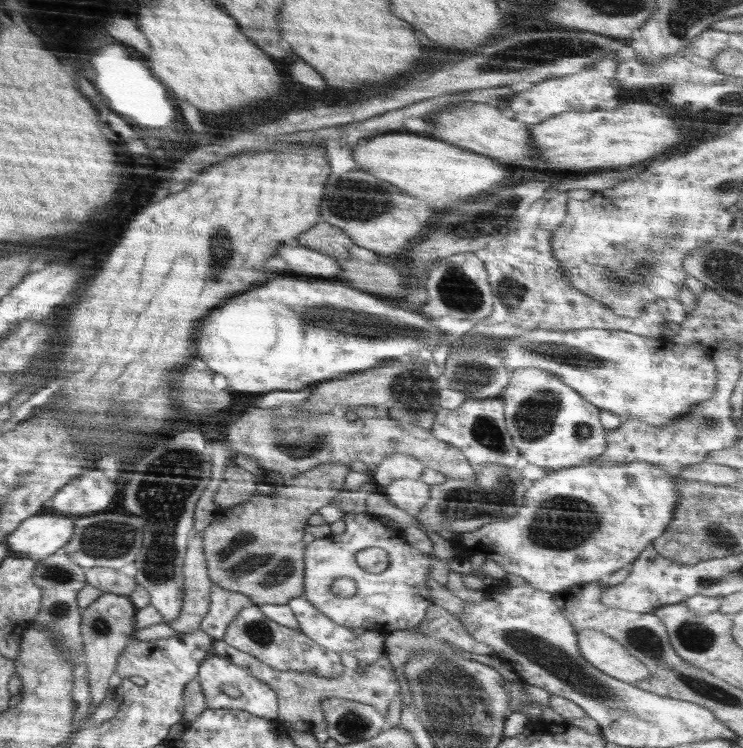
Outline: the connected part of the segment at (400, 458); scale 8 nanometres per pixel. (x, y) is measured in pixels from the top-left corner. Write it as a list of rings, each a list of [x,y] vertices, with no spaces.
[[[394,454],[386,458],[378,468],[371,470],[372,480],[386,487],[398,478],[418,479],[424,472],[424,465],[412,456],[406,454]]]

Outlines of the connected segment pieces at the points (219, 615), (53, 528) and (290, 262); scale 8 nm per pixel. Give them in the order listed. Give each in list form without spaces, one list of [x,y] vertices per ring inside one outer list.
[[[212,583],[210,588],[211,603],[199,629],[209,634],[214,640],[221,639],[227,626],[238,616],[238,613],[253,604],[250,597],[224,590]]]
[[[35,514],[24,519],[5,538],[9,554],[42,560],[63,548],[72,538],[78,517],[63,514]]]
[[[280,246],[278,258],[298,274],[334,276],[341,271],[338,259],[306,246]]]

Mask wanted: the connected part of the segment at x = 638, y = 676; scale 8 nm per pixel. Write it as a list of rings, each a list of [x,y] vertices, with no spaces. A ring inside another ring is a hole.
[[[577,631],[580,654],[594,668],[626,683],[637,683],[649,677],[649,670],[617,640],[600,631]]]

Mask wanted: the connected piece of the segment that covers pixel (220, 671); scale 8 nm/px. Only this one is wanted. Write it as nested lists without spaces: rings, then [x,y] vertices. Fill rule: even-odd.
[[[211,653],[210,656],[200,665],[196,679],[201,684],[202,692],[204,693],[204,698],[208,709],[240,709],[241,711],[250,712],[250,714],[259,716],[263,719],[270,720],[278,718],[279,708],[277,694],[267,684],[264,684],[255,676],[252,676],[243,666],[236,666],[229,660]],[[222,685],[235,686],[240,692],[239,695],[230,696],[225,692],[222,692]]]

